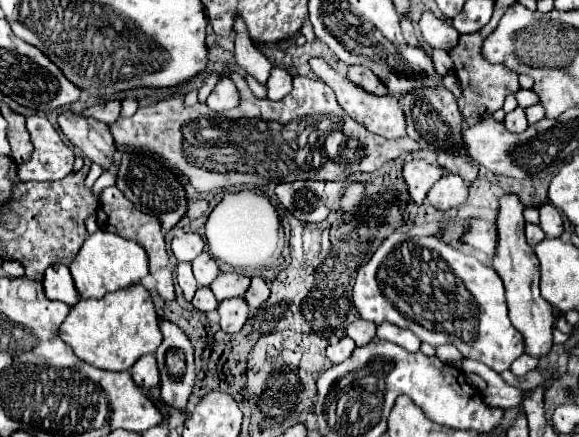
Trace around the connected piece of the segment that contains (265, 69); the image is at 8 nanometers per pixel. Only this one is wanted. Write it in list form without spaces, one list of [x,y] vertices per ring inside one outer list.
[[[234,18],[234,32],[236,32],[236,48],[234,48],[234,54],[236,54],[236,64],[246,72],[246,74],[252,74],[258,82],[266,84],[268,76],[270,76],[270,70],[274,68],[272,62],[260,54],[252,40],[250,40],[250,34],[248,34],[248,28],[244,24],[242,18]]]

